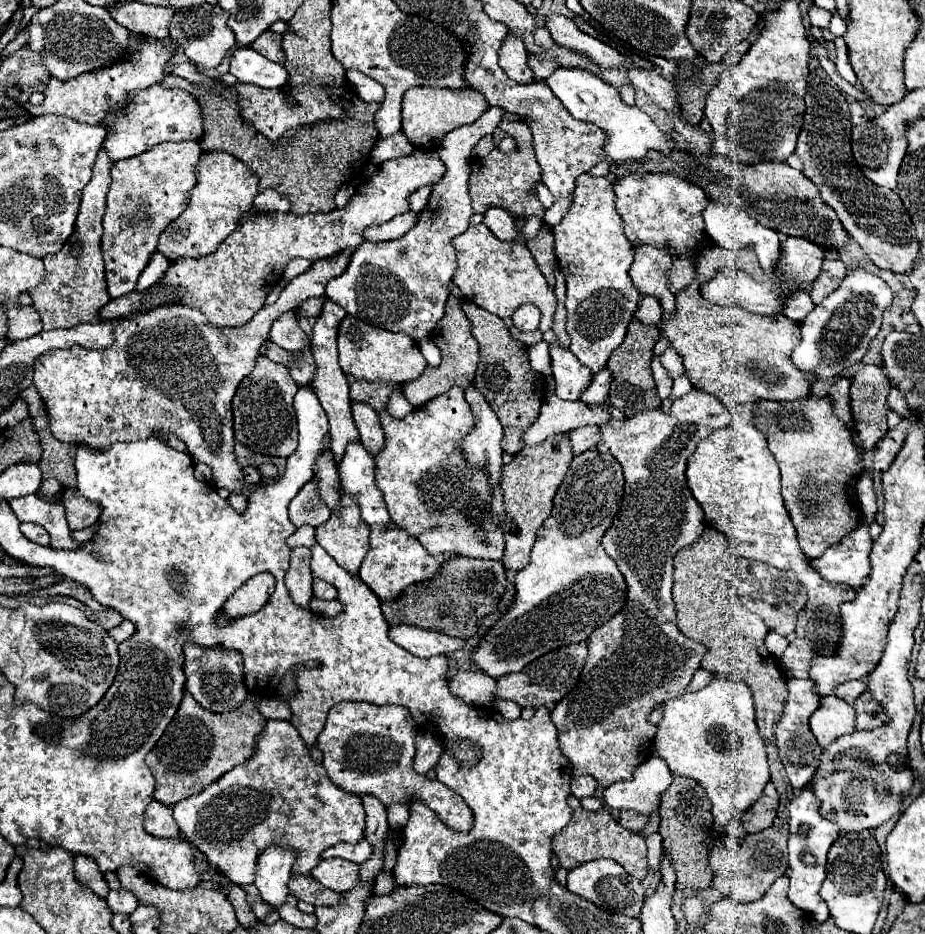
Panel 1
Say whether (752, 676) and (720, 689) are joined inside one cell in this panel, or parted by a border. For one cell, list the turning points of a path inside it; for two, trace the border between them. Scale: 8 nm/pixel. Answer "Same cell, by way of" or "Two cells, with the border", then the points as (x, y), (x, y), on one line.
Two cells, with the border (712, 673), (725, 676), (726, 679), (742, 680), (747, 684), (749, 690), (751, 690), (754, 702), (759, 734), (764, 738), (768, 756)

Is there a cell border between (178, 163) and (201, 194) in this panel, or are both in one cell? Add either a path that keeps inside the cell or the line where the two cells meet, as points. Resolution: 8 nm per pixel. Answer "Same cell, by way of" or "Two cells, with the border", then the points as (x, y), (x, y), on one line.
Two cells, with the border (157, 249), (161, 232), (187, 208), (189, 192), (196, 184), (195, 166), (199, 163), (204, 152)

